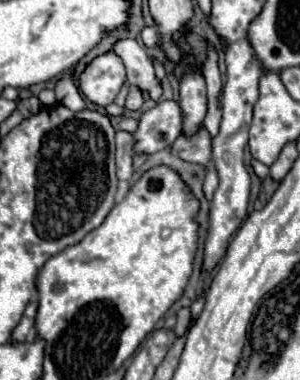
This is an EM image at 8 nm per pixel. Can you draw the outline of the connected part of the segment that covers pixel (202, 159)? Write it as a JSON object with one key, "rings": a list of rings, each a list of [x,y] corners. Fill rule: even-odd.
{"rings":[[[203,126],[195,134],[181,134],[173,144],[173,152],[187,162],[207,166],[211,158],[211,136]]]}

